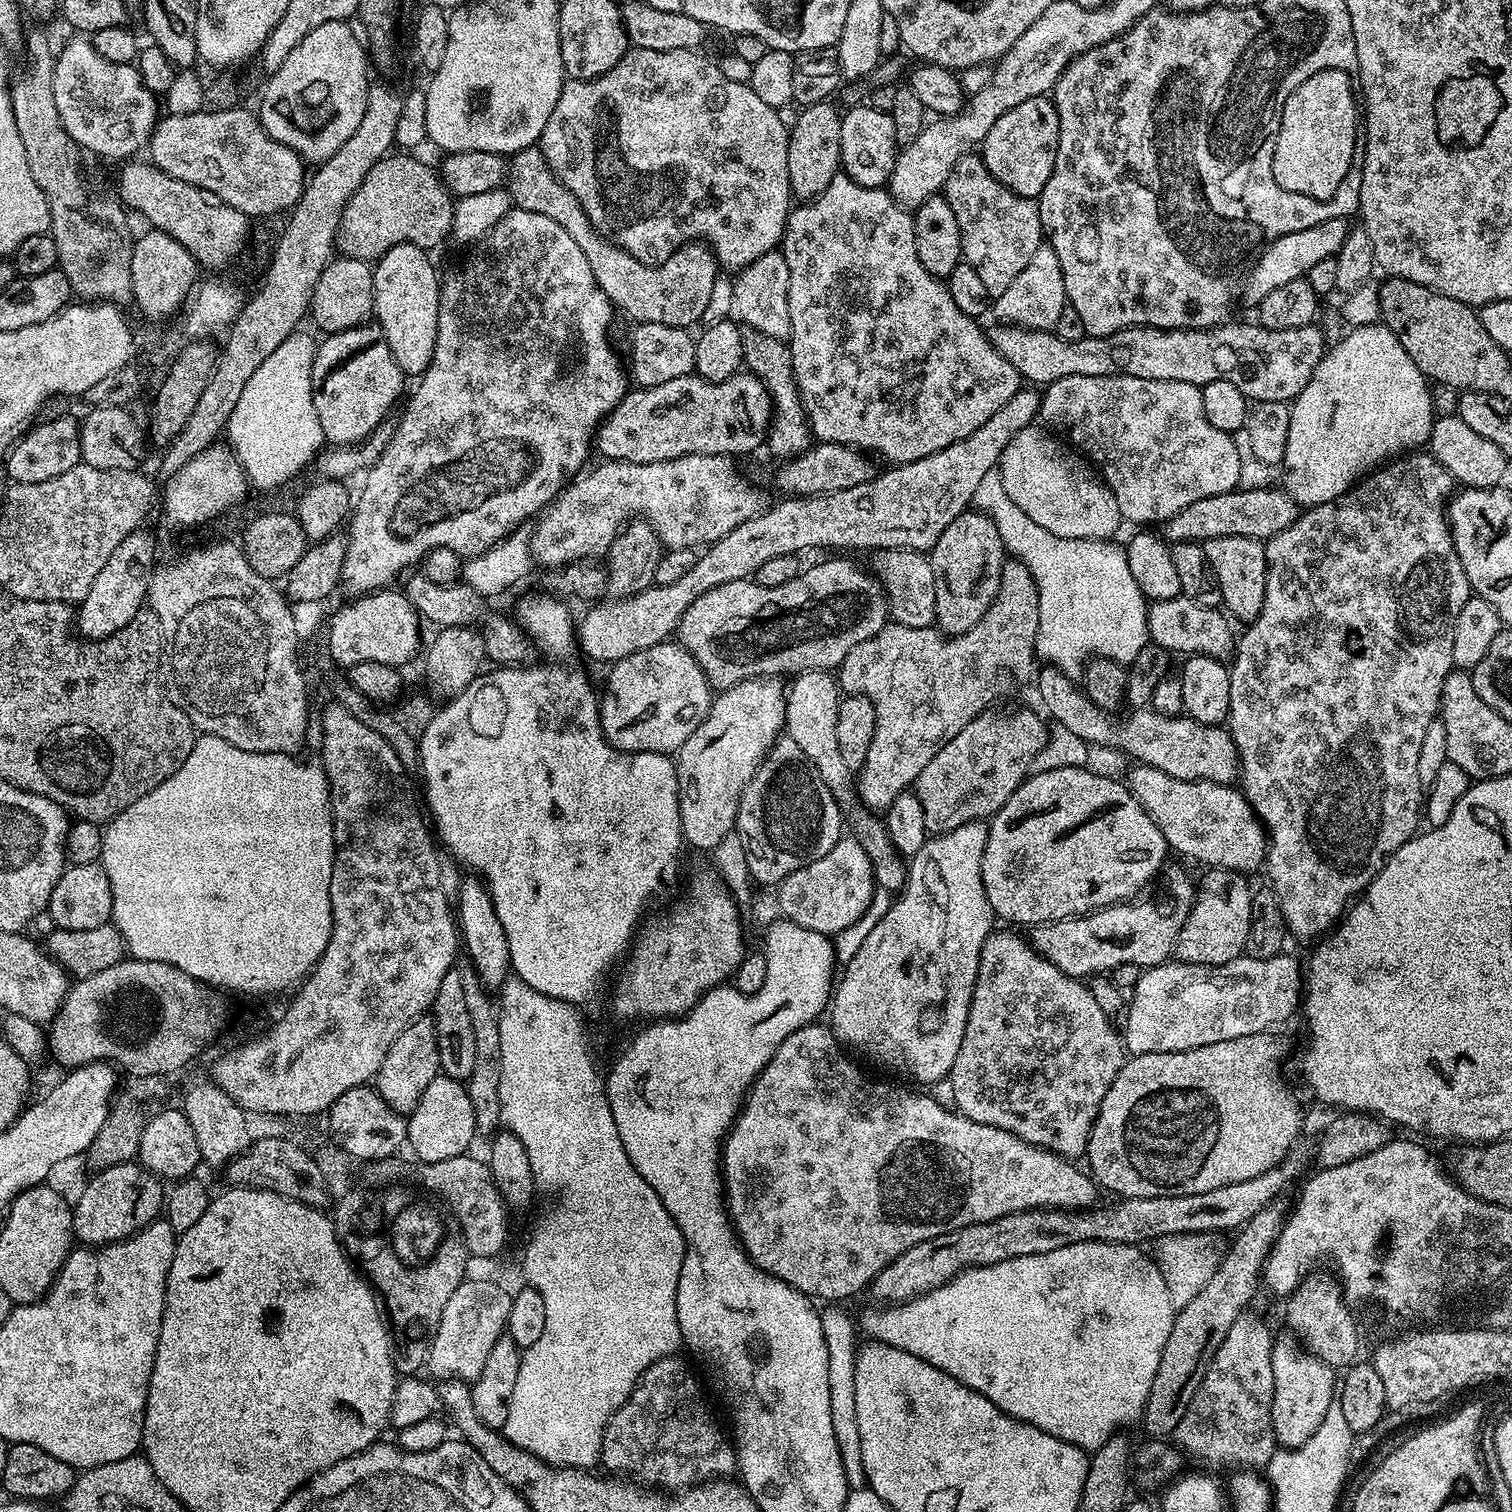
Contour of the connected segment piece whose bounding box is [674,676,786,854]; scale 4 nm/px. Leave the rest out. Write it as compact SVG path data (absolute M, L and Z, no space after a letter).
M758 676L723 689L698 730L675 753L680 834L687 847L708 854L734 832L742 790L785 731L785 691L785 681L774 676Z

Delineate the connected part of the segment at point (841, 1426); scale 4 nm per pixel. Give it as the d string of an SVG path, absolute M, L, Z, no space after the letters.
M828 1306L820 1312L822 1334L826 1338L828 1381L830 1382L830 1418L834 1421L834 1438L838 1438L838 1454L842 1454L842 1470L849 1489L862 1488L868 1479L862 1466L862 1438L858 1435L858 1413L854 1403L854 1366L858 1351L857 1325L843 1312L843 1307Z

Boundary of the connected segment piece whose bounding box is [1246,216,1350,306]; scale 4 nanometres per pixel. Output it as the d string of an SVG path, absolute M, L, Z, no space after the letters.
M1343 216L1330 222L1322 222L1318 226L1310 226L1306 230L1298 230L1294 234L1286 234L1278 238L1265 250L1246 277L1246 300L1252 306L1258 306L1266 298L1266 294L1274 294L1278 286L1286 286L1286 282L1303 280L1307 277L1310 266L1323 260L1331 260L1340 251L1342 242L1346 242L1350 224Z

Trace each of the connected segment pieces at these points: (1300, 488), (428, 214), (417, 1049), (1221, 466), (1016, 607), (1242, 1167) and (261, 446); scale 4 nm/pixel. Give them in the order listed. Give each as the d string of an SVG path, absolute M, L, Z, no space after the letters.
M1382 322L1371 324L1370 326L1362 326L1361 328L1353 328L1345 331L1345 333L1345 336L1333 348L1331 345L1325 351L1324 357L1320 359L1314 374L1310 378L1310 382L1306 382L1302 394L1298 394L1296 399L1291 401L1290 404L1292 410L1290 414L1290 438L1286 438L1286 454L1282 465L1282 471L1284 471L1282 487L1301 506L1330 502L1334 498L1338 498L1342 493L1352 491L1353 487L1359 484L1365 476L1381 467L1385 462L1391 461L1401 454L1408 454L1413 450L1423 449L1428 443L1428 435L1432 433L1432 422L1434 419L1433 389L1430 387L1428 377L1422 374L1422 370L1418 370L1418 366L1414 366L1414 358L1410 358L1410 354L1406 354L1406 350L1402 350L1402 342L1398 342L1398 338L1394 338L1394 334Z
M415 155L385 156L366 174L355 194L348 197L335 245L343 255L375 262L399 244L433 250L447 236L449 239L454 228L454 196L435 167L432 169L412 156Z
M421 1018L406 1026L406 1030L394 1038L394 1046L390 1046L390 1050L386 1050L386 1058L382 1058L374 1087L399 1116L407 1117L414 1106L418 1106L418 1098L422 1098L426 1086L430 1086L438 1075L441 1075L441 1071L436 1027L431 1018Z
M1129 376L1058 378L1058 382L1043 389L1039 419L1047 431L1063 438L1095 465L1118 502L1121 517L1127 523L1129 520L1132 524L1140 524L1136 526L1163 525L1164 521L1174 518L1174 514L1186 510L1192 502L1198 502L1200 498L1214 498L1214 494L1226 494L1240 482L1238 449L1233 437L1210 426L1206 410L1202 410L1200 388L1190 382Z
M1012 558L1004 565L998 594L994 598L990 610L986 610L986 614L982 614L980 621L960 636L947 638L935 627L915 628L914 626L902 626L895 622L889 622L884 625L881 632L874 634L874 638L866 638L866 642L858 642L858 646L854 646L854 650L850 650L850 654L846 654L846 658L838 666L838 687L841 693L865 696L870 698L870 702L874 702L874 714L876 715L874 742L870 742L870 754L866 754L866 762L858 769L858 779L854 784L859 803L864 803L861 805L868 810L886 810L894 802L894 798L898 798L904 792L909 791L915 785L918 774L922 774L922 770L926 770L926 762L930 762L930 758L934 758L934 754L938 754L938 750L942 750L942 746L946 746L946 742L950 742L950 738L954 738L954 734L958 734L958 730L962 730L970 722L974 722L974 718L984 715L989 706L995 705L992 703L995 702L996 696L1002 695L1011 686L1012 676L1024 676L1028 671L1030 671L1029 673L1033 671L1032 660L1037 659L1037 638L1038 590L1036 589L1036 579L1029 574L1028 567L1025 564L1021 564L1019 560Z
M1271 1031L1259 1032L1246 1034L1246 1038L1230 1038L1230 1042L1214 1042L1214 1046L1198 1046L1194 1050L1129 1055L1122 1070L1118 1070L1114 1082L1110 1082L1110 1090L1106 1090L1106 1098L1102 1098L1102 1106L1090 1130L1086 1168L1092 1179L1103 1191L1105 1188L1108 1192L1117 1192L1115 1195L1120 1198L1185 1196L1206 1194L1206 1190L1218 1190L1218 1186L1231 1186L1233 1182L1246 1182L1246 1178L1258 1178L1258 1174L1266 1174L1266 1170L1278 1166L1278 1162L1282 1162L1282 1158L1286 1158L1286 1154L1297 1147L1296 1139L1300 1136L1304 1116L1300 1113L1300 1104L1295 1094L1284 1085L1280 1077L1280 1063L1288 1056L1288 1044L1282 1037L1272 1035L1276 1034Z
M304 330L292 332L290 338L286 338L286 342L282 342L282 346L278 346L251 375L234 412L229 416L226 440L236 453L253 489L282 487L287 480L294 479L307 464L309 467L325 447L322 426L318 422L318 414L312 401L312 367L316 357L316 345L317 341L311 340Z

